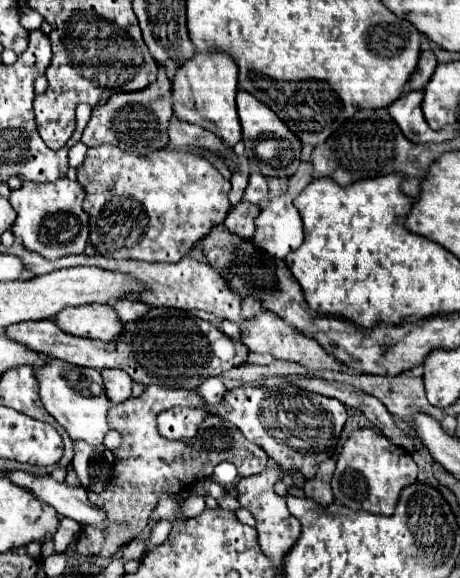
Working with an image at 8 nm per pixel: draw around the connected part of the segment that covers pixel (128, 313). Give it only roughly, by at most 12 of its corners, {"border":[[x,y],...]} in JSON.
{"border":[[119,299],[113,309],[121,323],[139,319],[149,311],[141,301]]}

